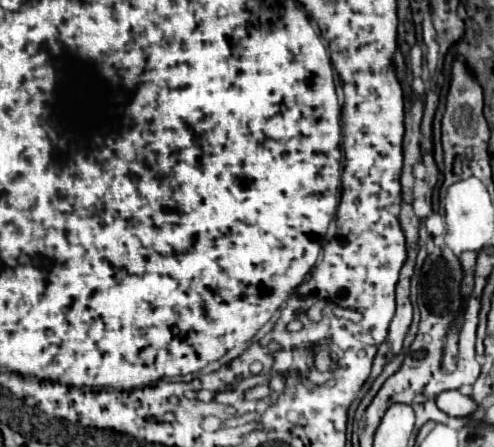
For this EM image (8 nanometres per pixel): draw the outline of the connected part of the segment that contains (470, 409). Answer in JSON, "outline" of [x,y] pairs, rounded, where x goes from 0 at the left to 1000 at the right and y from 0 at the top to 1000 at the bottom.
{"outline":[[[899,875],[883,888],[887,915],[895,915],[911,933],[951,933],[968,906],[951,884],[939,884],[931,875]]]}

